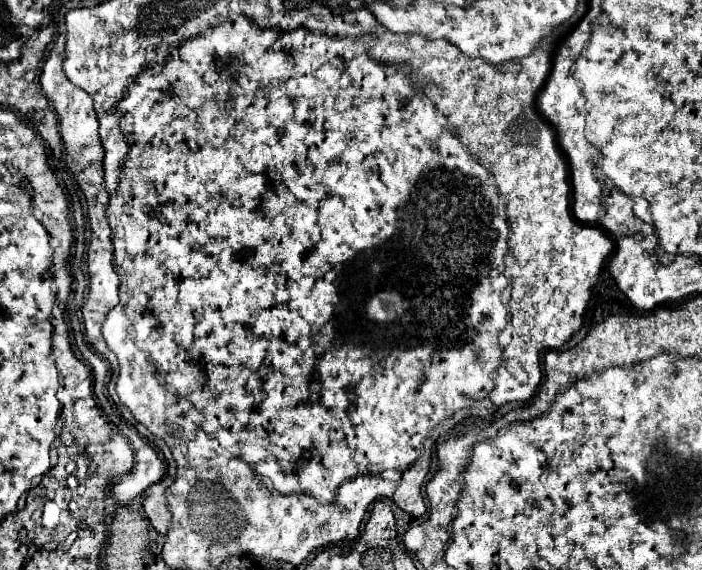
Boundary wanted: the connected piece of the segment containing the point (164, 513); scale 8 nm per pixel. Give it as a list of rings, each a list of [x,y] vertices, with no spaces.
[[[156,437],[156,441],[152,441],[166,457],[166,475],[162,477],[162,481],[158,481],[158,485],[152,485],[146,491],[146,499],[144,499],[144,511],[148,521],[152,523],[152,527],[158,533],[166,533],[168,531],[168,521],[170,521],[170,513],[168,513],[168,501],[166,501],[166,489],[172,485],[172,481],[176,479],[176,461],[170,455],[170,449],[166,447],[166,443],[162,439]]]

